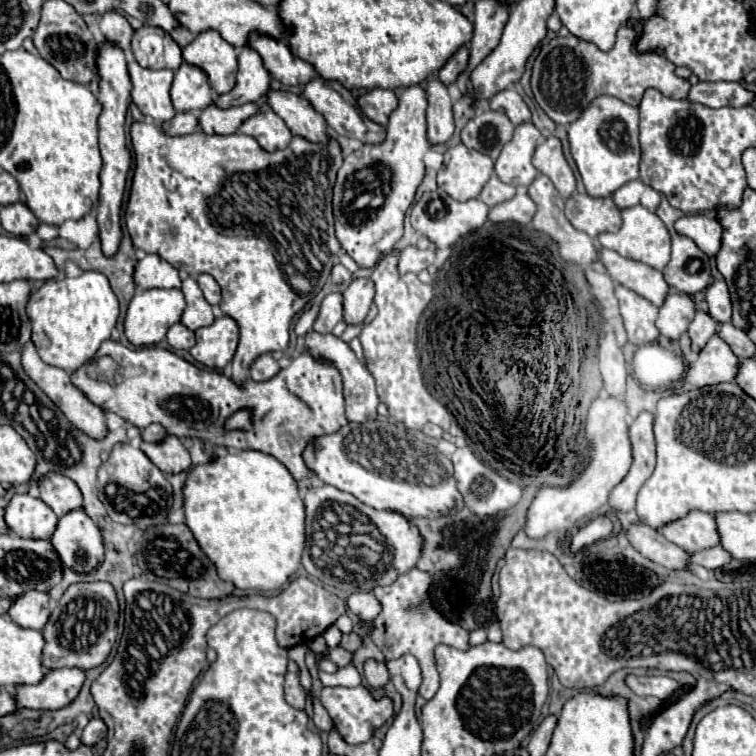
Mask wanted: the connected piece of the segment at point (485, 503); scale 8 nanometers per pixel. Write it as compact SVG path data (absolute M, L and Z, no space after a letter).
M462 447L462 449L456 449L450 457L452 465L454 465L454 479L456 479L456 485L458 485L458 491L462 493L462 499L464 499L464 505L476 513L476 515L496 515L496 513L502 513L502 511L508 511L512 509L520 497L522 497L522 491L518 485L514 485L512 481L504 479L502 475L498 475L496 471L492 471L488 465L484 465L472 451L470 447Z

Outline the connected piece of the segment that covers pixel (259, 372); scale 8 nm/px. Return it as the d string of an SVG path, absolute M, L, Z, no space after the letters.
M260 355L252 367L250 367L250 377L254 381L268 381L272 379L276 373L280 371L280 365L276 363L276 359L272 355Z

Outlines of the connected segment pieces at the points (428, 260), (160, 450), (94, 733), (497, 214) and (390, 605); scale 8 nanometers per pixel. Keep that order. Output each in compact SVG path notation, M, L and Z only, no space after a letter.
M406 247L406 249L402 249L402 253L398 257L398 271L400 273L408 273L408 271L420 273L422 269L428 269L434 263L434 257L436 257L434 249L420 251L416 247Z
M168 435L164 441L158 441L158 443L146 443L146 441L142 441L140 449L152 459L152 463L164 475L188 471L190 465L192 465L186 447L174 435Z
M92 719L92 721L84 727L84 731L82 731L82 735L80 735L80 741L82 741L84 745L92 747L92 745L98 743L100 739L104 739L106 733L108 733L108 729L106 729L104 721L102 721L102 719Z
M520 191L516 193L512 199L492 207L490 211L490 221L492 223L504 223L504 221L514 221L514 223L520 223L520 225L528 225L534 217L534 201L530 199L528 193Z
M410 569L402 575L398 575L398 579L392 585L384 585L384 587L376 587L374 595L378 597L378 601L382 603L382 613L370 621L364 623L370 635L370 639L380 647L380 651L384 653L384 657L388 659L398 659L404 653L412 653L422 667L422 685L420 685L420 695L424 699L432 699L438 691L438 671L436 671L436 663L432 663L434 657L434 649L436 645L444 643L450 647L456 647L460 651L470 649L470 635L466 629L462 629L456 623L446 621L430 603L428 597L428 587L432 583L432 577L420 569Z

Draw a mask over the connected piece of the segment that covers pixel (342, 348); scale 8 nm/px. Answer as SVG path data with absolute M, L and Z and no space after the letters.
M316 331L306 333L306 345L308 351L314 357L326 359L330 363L334 363L338 367L338 371L342 373L344 379L344 401L346 401L346 419L352 423L366 423L378 417L376 407L378 407L378 395L376 395L376 387L374 387L374 377L370 375L370 371L366 369L364 363L360 363L360 359L354 355L354 351L350 349L350 345L346 345L342 339L338 339L336 335L322 335Z

